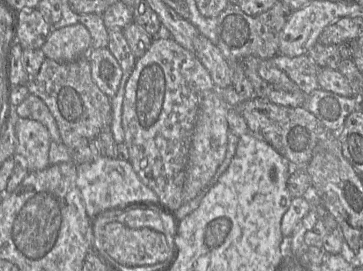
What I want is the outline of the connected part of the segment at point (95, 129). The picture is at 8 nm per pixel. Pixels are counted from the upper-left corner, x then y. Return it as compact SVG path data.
M87 56L70 62L58 62L45 58L39 72L29 78L26 86L29 93L42 99L52 113L62 142L67 148L74 147L82 139L95 139L105 128L110 128L111 98L94 82Z

